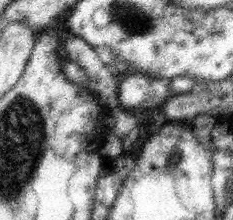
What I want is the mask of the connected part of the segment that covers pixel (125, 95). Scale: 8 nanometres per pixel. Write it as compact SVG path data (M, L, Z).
M140 72L119 78L118 103L124 110L138 114L162 105L171 94L168 81L153 78Z

